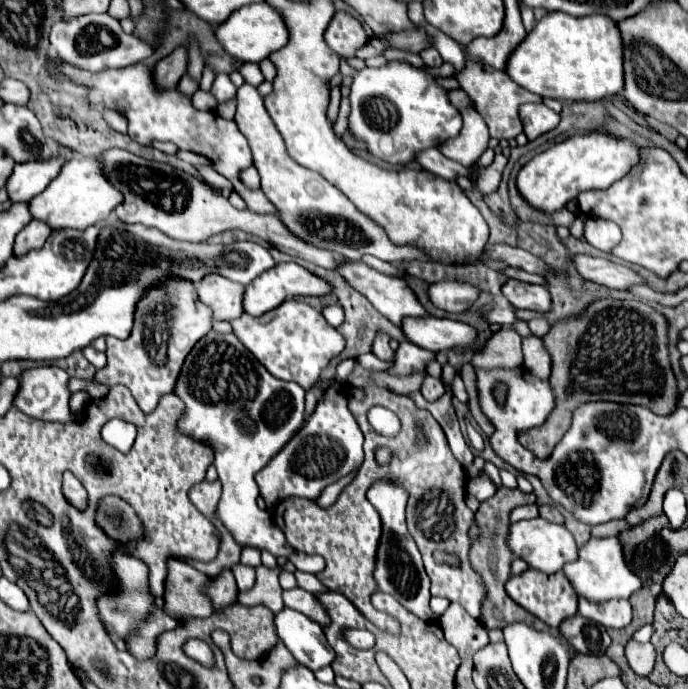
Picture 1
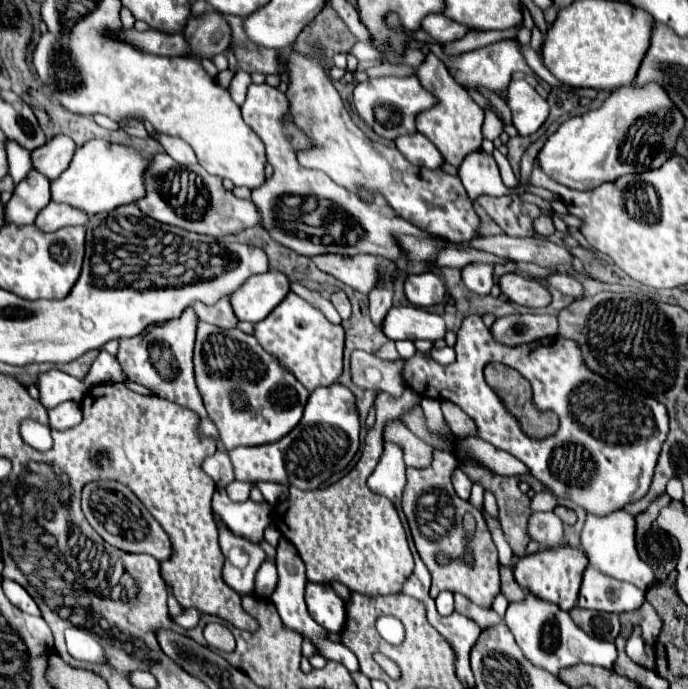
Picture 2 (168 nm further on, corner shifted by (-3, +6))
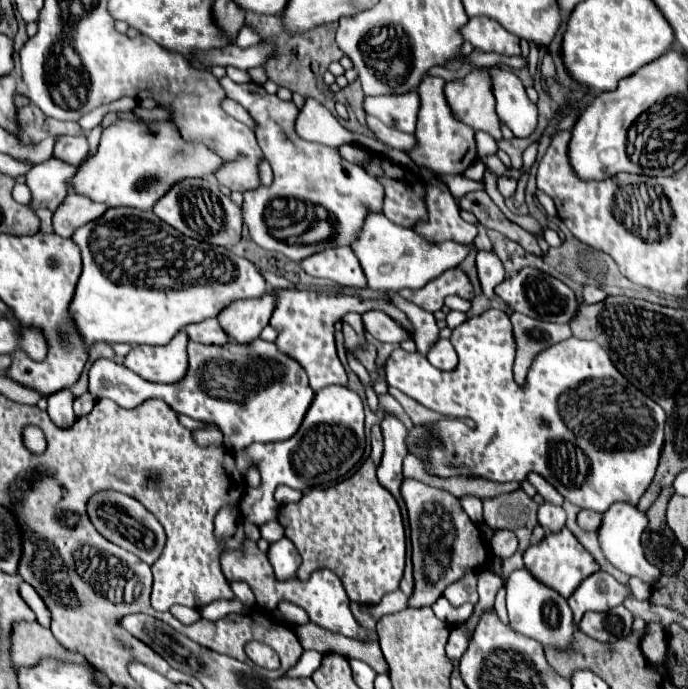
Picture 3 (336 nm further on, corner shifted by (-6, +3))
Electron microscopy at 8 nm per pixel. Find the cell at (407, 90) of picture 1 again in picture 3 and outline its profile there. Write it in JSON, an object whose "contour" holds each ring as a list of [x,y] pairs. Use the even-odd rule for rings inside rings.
{"contour":[[[413,91],[411,95],[365,97],[363,109],[365,113],[385,121],[389,127],[395,127],[405,133],[413,133],[419,111],[419,95]]]}

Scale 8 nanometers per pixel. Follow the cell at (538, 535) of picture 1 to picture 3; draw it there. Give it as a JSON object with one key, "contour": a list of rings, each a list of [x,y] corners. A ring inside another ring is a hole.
{"contour":[[[545,501],[545,503],[539,507],[539,523],[543,525],[543,529],[545,529],[547,533],[559,531],[559,529],[565,525],[565,511],[563,511],[563,507]]]}

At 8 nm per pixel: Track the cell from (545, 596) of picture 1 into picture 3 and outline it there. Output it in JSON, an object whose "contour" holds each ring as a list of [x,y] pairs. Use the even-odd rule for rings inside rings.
{"contour":[[[563,527],[557,533],[547,533],[537,545],[531,545],[525,555],[525,567],[543,583],[547,583],[549,587],[553,587],[555,591],[559,591],[563,597],[569,597],[583,579],[587,579],[591,573],[599,571],[597,561],[591,557],[591,553],[577,541],[577,537]]]}

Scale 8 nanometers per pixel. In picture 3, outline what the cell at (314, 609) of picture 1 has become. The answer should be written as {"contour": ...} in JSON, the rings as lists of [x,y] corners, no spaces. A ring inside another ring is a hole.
{"contour":[[[243,539],[239,549],[225,551],[221,555],[221,569],[223,569],[223,575],[227,577],[227,581],[245,581],[251,587],[251,591],[255,593],[255,601],[263,611],[273,611],[279,601],[289,601],[289,603],[303,607],[313,623],[319,623],[321,627],[327,627],[329,631],[337,631],[345,637],[351,637],[357,641],[379,641],[375,631],[367,631],[355,621],[355,617],[349,609],[351,601],[345,593],[341,579],[327,569],[317,569],[307,581],[301,581],[301,579],[279,581],[275,577],[273,567],[271,567],[269,559],[265,557],[265,553],[261,553],[257,543],[251,539]]]}

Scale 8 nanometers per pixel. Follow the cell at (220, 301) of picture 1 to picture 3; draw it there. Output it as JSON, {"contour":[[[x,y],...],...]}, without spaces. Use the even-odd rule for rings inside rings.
{"contour":[[[205,319],[203,323],[185,327],[185,333],[187,333],[189,341],[203,343],[203,345],[223,345],[229,341],[227,335],[223,335],[223,331],[219,331],[217,319]]]}

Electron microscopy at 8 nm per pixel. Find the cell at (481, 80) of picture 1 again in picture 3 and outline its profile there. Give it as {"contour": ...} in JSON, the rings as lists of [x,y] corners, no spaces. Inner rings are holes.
{"contour":[[[483,131],[475,133],[475,143],[477,143],[477,159],[485,159],[497,153],[495,139],[491,135],[483,135]]]}

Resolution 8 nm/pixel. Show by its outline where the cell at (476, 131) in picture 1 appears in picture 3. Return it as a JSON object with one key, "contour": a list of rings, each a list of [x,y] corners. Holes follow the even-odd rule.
{"contour":[[[425,77],[419,85],[419,121],[415,131],[415,147],[407,151],[407,155],[419,165],[427,167],[435,173],[449,173],[449,175],[461,175],[463,169],[467,169],[475,161],[475,131],[471,127],[463,127],[463,123],[455,123],[451,119],[451,113],[447,111],[447,103],[443,103],[443,79],[441,77]],[[469,153],[469,159],[465,155]]]}

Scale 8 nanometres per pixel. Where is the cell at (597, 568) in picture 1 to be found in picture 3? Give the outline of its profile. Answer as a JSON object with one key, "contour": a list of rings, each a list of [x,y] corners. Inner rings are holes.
{"contour":[[[613,503],[603,513],[603,527],[599,529],[599,543],[601,543],[601,549],[607,557],[607,561],[613,563],[619,571],[623,571],[631,577],[639,577],[647,585],[655,585],[661,571],[655,565],[651,565],[643,555],[641,533],[645,531],[645,527],[647,527],[647,515],[641,513],[635,505],[631,505],[631,503]]]}

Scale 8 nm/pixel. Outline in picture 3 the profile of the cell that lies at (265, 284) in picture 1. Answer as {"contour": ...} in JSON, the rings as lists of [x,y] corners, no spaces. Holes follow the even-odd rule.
{"contour":[[[265,293],[263,299],[243,299],[231,303],[219,313],[219,325],[235,343],[251,343],[269,323],[275,307],[275,297]]]}

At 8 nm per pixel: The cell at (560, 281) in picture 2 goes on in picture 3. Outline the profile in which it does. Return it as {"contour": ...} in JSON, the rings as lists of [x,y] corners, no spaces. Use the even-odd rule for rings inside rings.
{"contour":[[[587,285],[587,287],[583,289],[583,303],[587,303],[587,305],[599,303],[599,301],[603,301],[605,297],[607,297],[607,293],[605,293],[603,289],[597,289],[597,287],[591,287],[591,285]]]}

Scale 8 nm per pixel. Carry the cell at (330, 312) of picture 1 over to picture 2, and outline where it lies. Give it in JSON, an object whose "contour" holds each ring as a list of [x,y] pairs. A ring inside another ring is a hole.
{"contour":[[[292,282],[292,292],[296,292],[296,294],[302,296],[304,300],[308,300],[312,306],[316,306],[332,324],[340,324],[340,322],[342,322],[340,314],[336,312],[336,308],[332,306],[332,302],[330,302],[324,294],[314,292],[314,290],[308,290],[308,288],[304,288],[300,282]]]}

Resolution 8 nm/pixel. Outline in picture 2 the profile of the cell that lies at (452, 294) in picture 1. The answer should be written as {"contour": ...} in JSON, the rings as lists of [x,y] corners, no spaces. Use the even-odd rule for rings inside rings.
{"contour":[[[472,264],[462,270],[464,286],[474,294],[490,294],[494,284],[494,268],[490,264]]]}

